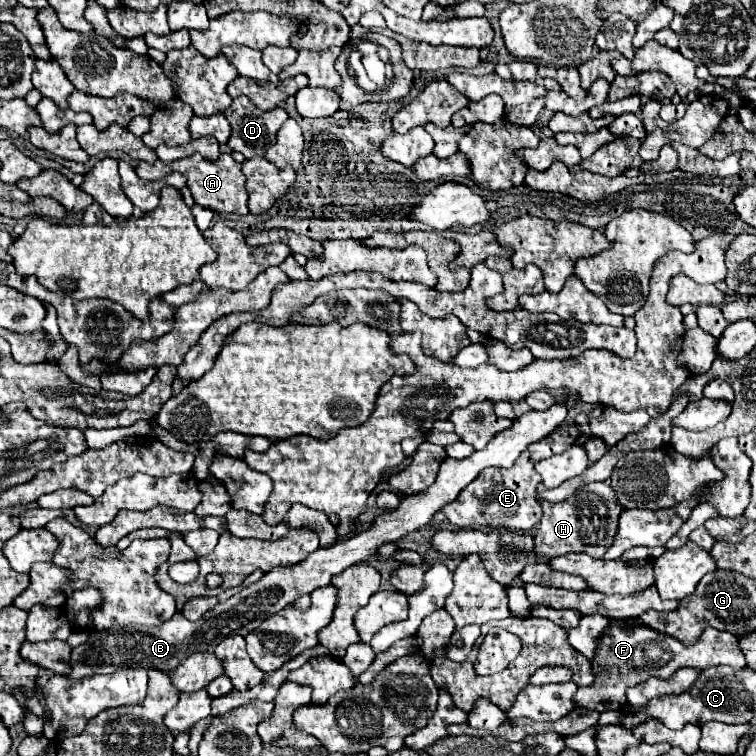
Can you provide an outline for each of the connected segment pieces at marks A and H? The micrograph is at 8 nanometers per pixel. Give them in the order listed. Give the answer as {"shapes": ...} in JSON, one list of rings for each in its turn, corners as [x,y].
{"shapes":[[[[198,154],[174,160],[170,164],[162,162],[162,160],[156,160],[152,164],[140,162],[140,166],[136,168],[136,174],[142,180],[160,180],[160,178],[164,178],[166,174],[170,174],[174,170],[186,174],[186,178],[188,178],[186,186],[190,188],[192,198],[194,198],[194,202],[198,206],[210,208],[210,210],[214,210],[218,214],[242,214],[242,216],[248,214],[248,192],[244,188],[246,178],[240,172],[240,164],[230,154],[220,154],[220,158],[214,160],[214,162],[206,160],[206,158],[200,158]]],[[[580,490],[574,492],[564,502],[548,502],[542,500],[542,522],[538,526],[538,532],[534,536],[534,554],[556,558],[568,552],[586,552],[588,556],[602,558],[606,548],[610,548],[610,542],[614,542],[614,532],[618,528],[618,516],[624,510],[612,494],[608,496],[596,496],[592,500],[584,500],[580,496]]]]}

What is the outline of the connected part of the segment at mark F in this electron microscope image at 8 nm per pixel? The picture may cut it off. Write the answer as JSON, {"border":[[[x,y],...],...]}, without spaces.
{"border":[[[638,618],[632,620],[614,620],[610,622],[604,632],[598,638],[598,646],[592,658],[592,672],[594,682],[588,688],[578,688],[574,694],[576,706],[586,706],[590,710],[620,710],[626,704],[626,688],[640,684],[652,676],[658,678],[670,678],[678,668],[698,668],[706,670],[712,666],[728,664],[732,668],[744,668],[746,660],[736,644],[736,636],[730,632],[722,632],[716,628],[706,628],[700,638],[686,646],[674,636],[654,632],[646,624],[642,624]]]}

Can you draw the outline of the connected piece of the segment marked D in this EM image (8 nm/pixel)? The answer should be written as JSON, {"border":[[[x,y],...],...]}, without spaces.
{"border":[[[246,96],[234,98],[230,108],[224,110],[224,116],[232,126],[228,146],[234,152],[240,152],[244,158],[264,156],[266,148],[274,144],[276,132],[288,118],[286,110],[274,108],[264,112],[256,108]]]}

